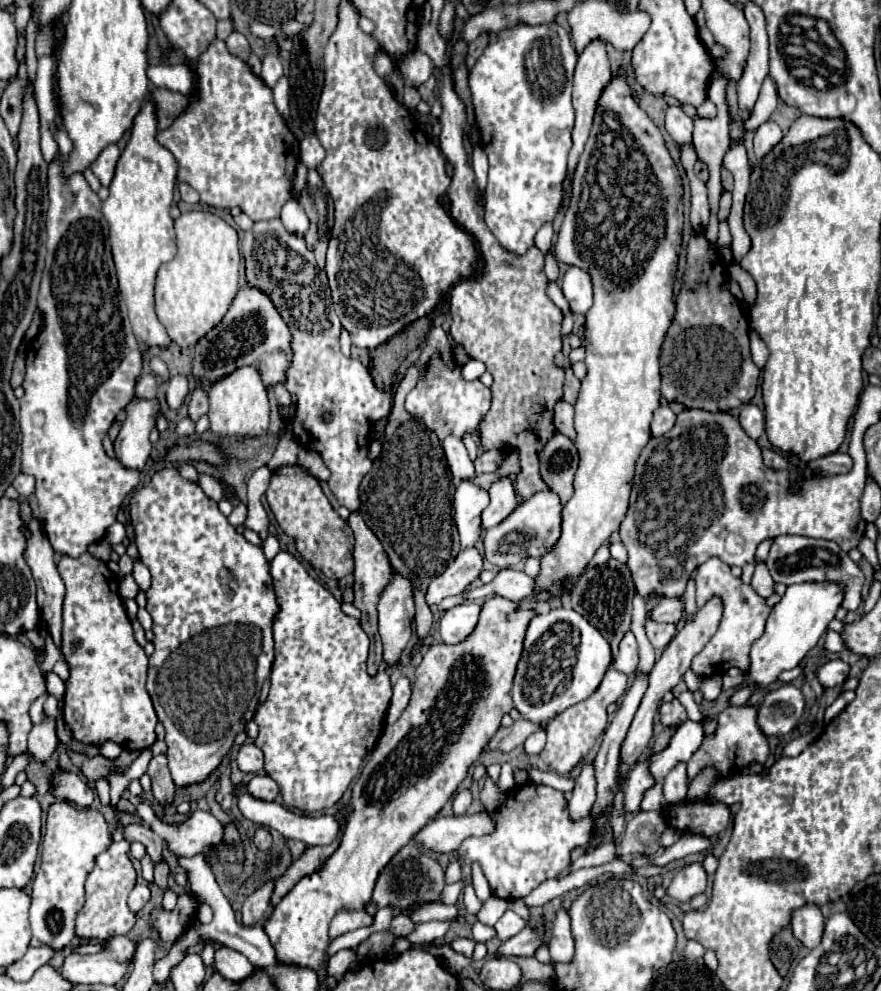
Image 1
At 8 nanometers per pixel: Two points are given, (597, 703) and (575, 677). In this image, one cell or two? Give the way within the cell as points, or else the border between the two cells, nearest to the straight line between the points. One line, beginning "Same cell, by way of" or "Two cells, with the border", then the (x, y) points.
Two cells, with the border (545, 725), (552, 716), (564, 712), (570, 706), (575, 706), (578, 702), (583, 702), (590, 698), (592, 694), (595, 694), (604, 674), (611, 667)

